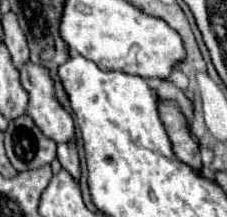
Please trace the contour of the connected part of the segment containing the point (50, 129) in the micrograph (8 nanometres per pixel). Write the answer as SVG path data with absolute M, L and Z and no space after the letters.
M33 62L21 68L21 84L29 94L27 114L39 126L39 130L57 144L71 142L75 138L73 118L61 108L53 96L53 80L43 66Z

